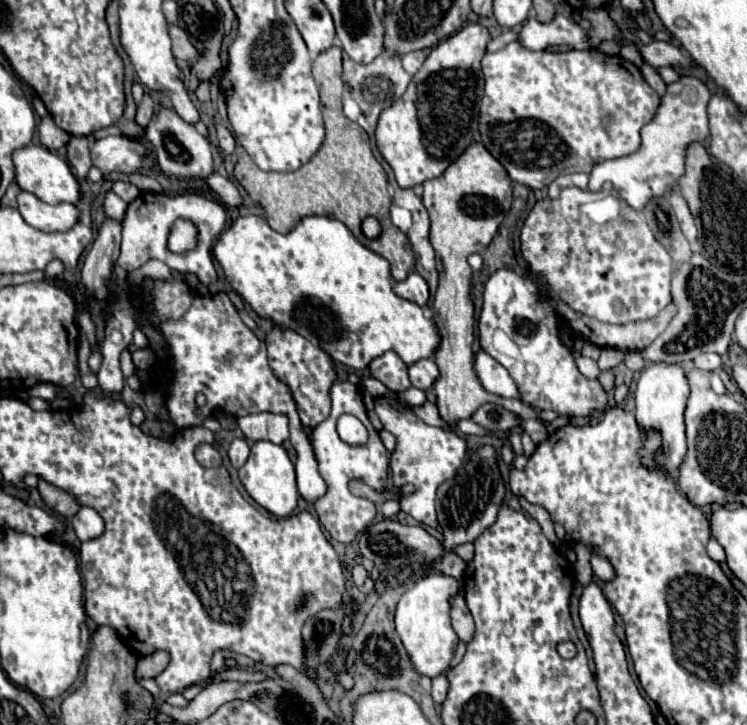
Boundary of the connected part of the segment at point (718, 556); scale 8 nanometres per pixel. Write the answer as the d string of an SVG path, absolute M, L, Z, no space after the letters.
M709 539L709 543L707 543L707 553L709 553L709 557L711 557L713 561L717 561L717 563L723 563L723 561L725 561L725 551L723 551L723 547L721 547L715 539Z

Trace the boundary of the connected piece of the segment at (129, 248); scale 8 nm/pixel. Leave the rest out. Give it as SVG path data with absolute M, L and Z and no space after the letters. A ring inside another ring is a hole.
M141 193L133 203L129 203L125 219L123 219L123 241L121 241L121 255L117 259L117 265L123 267L125 271L133 271L139 269L141 265L145 265L149 259L159 259L165 265L169 265L173 271L179 273L195 273L199 277L199 281L203 285L211 285L217 281L217 271L213 265L213 245L217 241L217 237L221 235L223 227L225 227L227 215L225 215L225 207L205 199L203 195L195 195L195 193L185 193L185 195L177 195L177 197L169 197L163 193ZM177 217L185 217L189 221L193 221L199 229L199 243L193 251L185 253L185 255L175 255L169 253L165 247L165 235L169 233L171 223Z

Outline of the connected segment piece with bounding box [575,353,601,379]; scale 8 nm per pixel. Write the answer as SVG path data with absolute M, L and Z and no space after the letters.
M577 353L577 355L575 355L575 363L577 363L579 371L581 371L587 379L595 379L595 377L601 373L601 371L599 371L599 367L597 367L597 363L595 363L593 359L583 357L581 353Z

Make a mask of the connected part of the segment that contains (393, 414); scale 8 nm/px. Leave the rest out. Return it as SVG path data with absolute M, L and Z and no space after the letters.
M377 397L375 399L375 413L381 419L383 427L395 435L397 445L395 453L391 453L391 471L393 471L393 485L399 491L403 485L413 483L415 493L409 497L401 497L401 509L411 515L417 523L437 529L435 519L435 491L437 487L451 479L457 469L463 465L463 457L467 453L467 439L455 435L453 431L445 431L439 427L431 427L425 421L421 421L415 413L411 413L407 407L399 405L395 399Z

